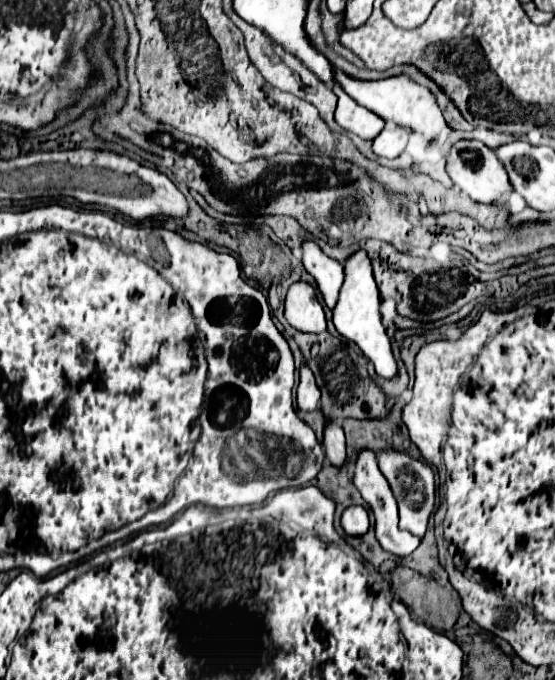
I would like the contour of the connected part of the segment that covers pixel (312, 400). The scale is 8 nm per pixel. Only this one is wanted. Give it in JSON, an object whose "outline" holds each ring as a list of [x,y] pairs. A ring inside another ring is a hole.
{"outline":[[[308,365],[300,367],[300,377],[298,377],[298,387],[296,387],[296,401],[298,409],[302,411],[314,411],[320,401],[320,389],[316,387],[314,375]]]}

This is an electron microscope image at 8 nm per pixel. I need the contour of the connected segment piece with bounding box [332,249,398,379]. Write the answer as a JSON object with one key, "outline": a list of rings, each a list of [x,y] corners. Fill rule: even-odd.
{"outline":[[[358,249],[344,261],[344,283],[340,289],[338,305],[332,309],[334,317],[334,327],[340,335],[346,339],[354,341],[362,353],[374,363],[376,373],[382,377],[394,377],[396,375],[396,361],[390,349],[390,339],[386,335],[386,327],[382,325],[382,315],[380,315],[380,293],[376,287],[376,281],[372,277],[372,265],[364,249]]]}

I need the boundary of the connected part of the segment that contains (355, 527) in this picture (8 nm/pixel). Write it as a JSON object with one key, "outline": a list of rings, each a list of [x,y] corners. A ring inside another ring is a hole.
{"outline":[[[350,505],[344,509],[340,517],[340,525],[346,531],[346,535],[364,535],[368,531],[368,511],[360,505]]]}

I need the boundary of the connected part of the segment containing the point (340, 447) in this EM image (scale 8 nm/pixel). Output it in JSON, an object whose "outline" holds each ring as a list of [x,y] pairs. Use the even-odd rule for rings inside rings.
{"outline":[[[328,421],[324,427],[324,453],[330,459],[332,465],[342,465],[344,457],[346,457],[346,439],[344,439],[344,431],[336,421]]]}

